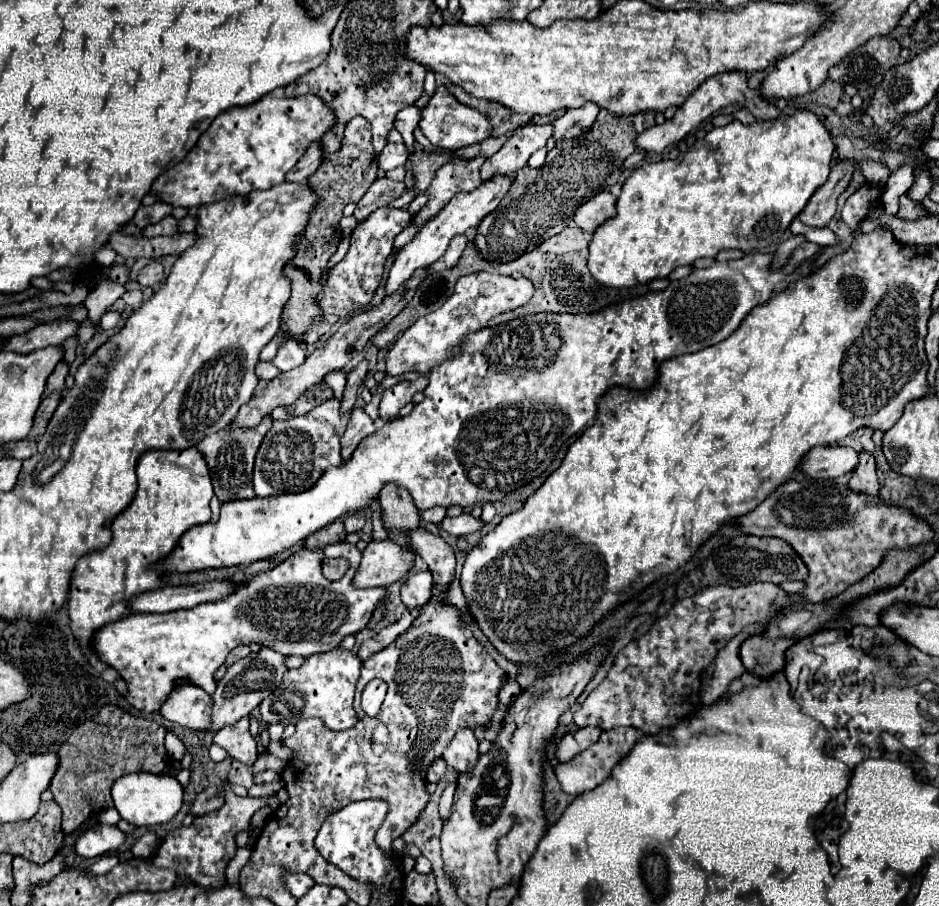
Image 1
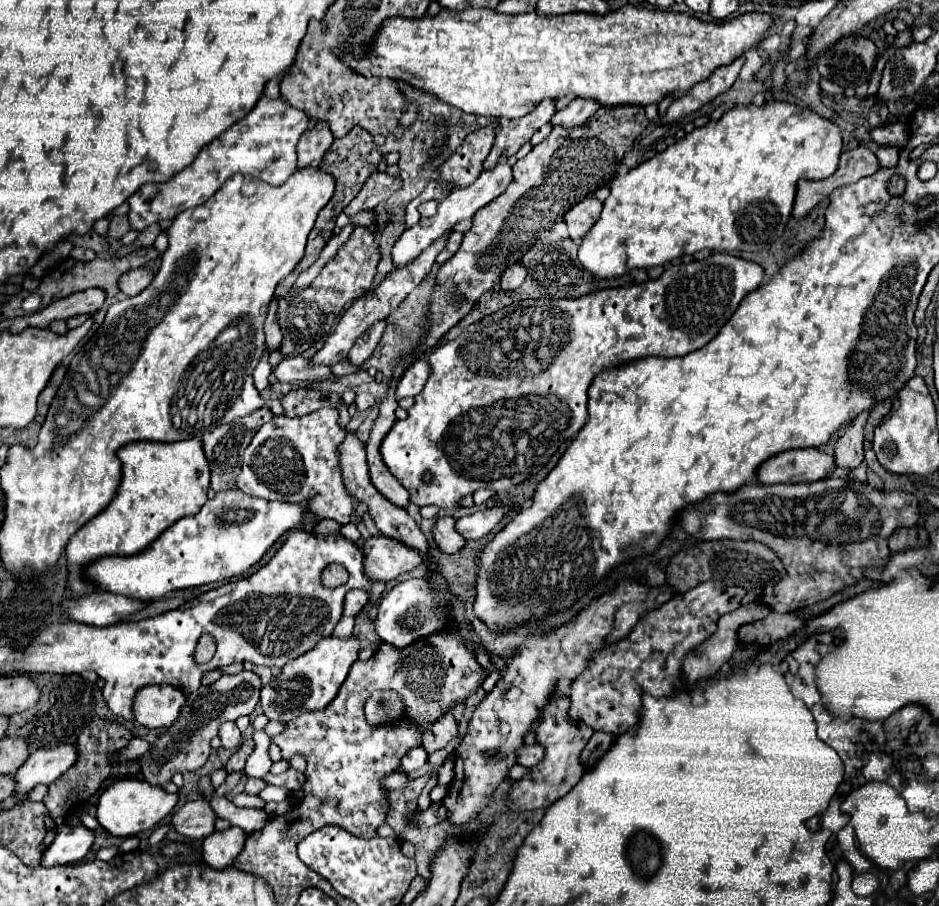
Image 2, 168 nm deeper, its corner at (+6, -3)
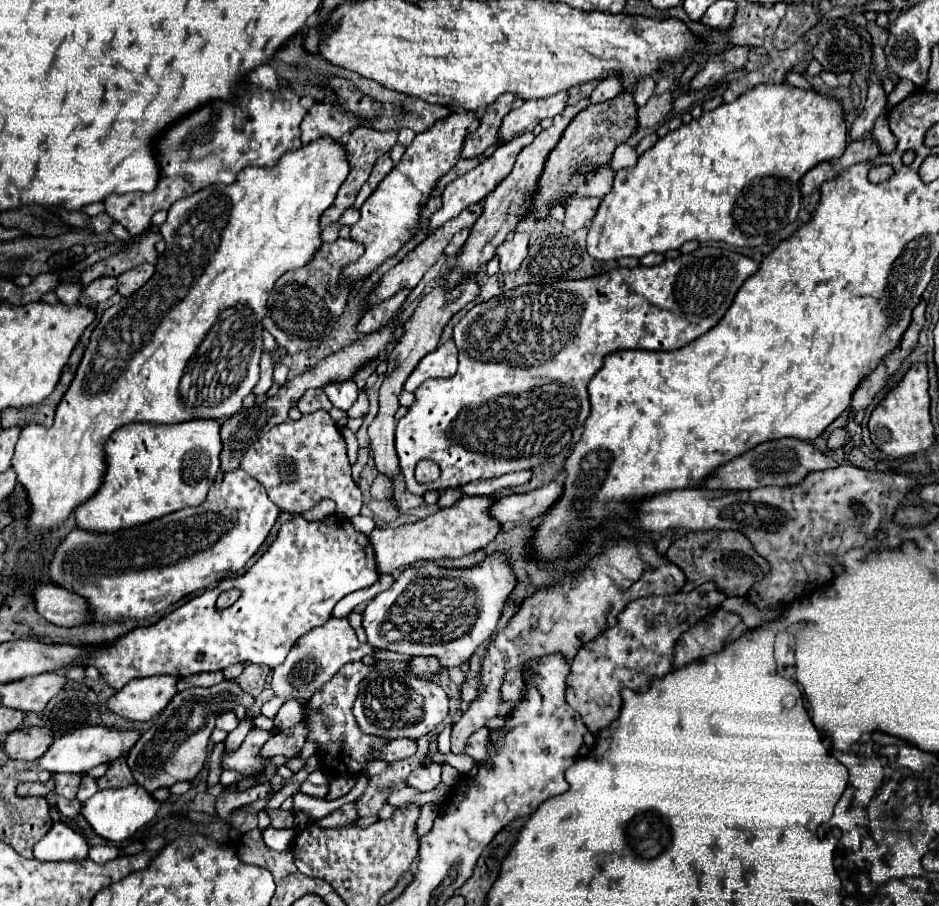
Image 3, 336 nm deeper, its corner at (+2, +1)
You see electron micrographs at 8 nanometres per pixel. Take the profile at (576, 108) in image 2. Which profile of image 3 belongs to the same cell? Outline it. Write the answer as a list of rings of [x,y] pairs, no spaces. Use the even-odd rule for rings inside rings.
[[[618,75],[606,77],[606,79],[600,81],[600,85],[594,89],[594,93],[592,93],[592,103],[602,103],[602,101],[608,101],[608,99],[614,99],[618,93],[622,93],[622,79],[618,79]]]

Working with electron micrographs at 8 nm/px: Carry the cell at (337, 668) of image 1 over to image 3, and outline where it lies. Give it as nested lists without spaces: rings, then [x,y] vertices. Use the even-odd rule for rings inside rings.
[[[330,617],[324,625],[314,627],[306,635],[302,635],[294,643],[294,647],[290,649],[286,661],[272,669],[272,689],[278,697],[282,697],[286,701],[296,699],[300,703],[308,703],[310,697],[316,691],[320,691],[322,685],[328,683],[342,665],[352,663],[352,661],[360,661],[364,655],[374,657],[374,647],[358,641],[348,619]]]

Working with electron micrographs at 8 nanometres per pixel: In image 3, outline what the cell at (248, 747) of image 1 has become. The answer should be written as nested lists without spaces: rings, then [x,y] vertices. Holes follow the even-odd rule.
[[[226,711],[226,713],[222,713],[222,715],[218,715],[218,719],[216,719],[216,727],[218,729],[224,729],[224,731],[232,731],[232,729],[236,729],[236,725],[238,725],[238,717],[234,715],[234,711]]]

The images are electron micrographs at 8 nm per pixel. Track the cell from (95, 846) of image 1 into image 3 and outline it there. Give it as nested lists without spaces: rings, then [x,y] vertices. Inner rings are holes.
[[[58,821],[34,845],[34,857],[40,861],[80,861],[88,857],[88,843],[80,833]]]

